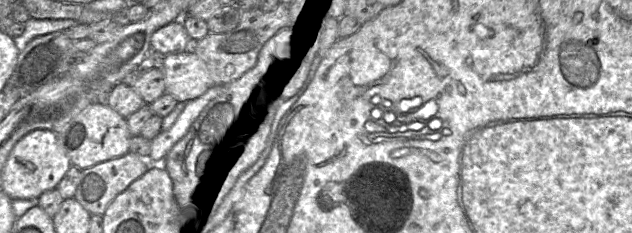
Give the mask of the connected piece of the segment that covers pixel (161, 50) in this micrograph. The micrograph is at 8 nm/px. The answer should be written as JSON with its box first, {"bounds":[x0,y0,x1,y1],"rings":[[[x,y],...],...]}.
{"bounds":[150,21,191,56],"rings":[[[182,21],[171,22],[153,33],[150,40],[152,53],[156,56],[166,56],[188,51],[191,39],[186,33]]]}

